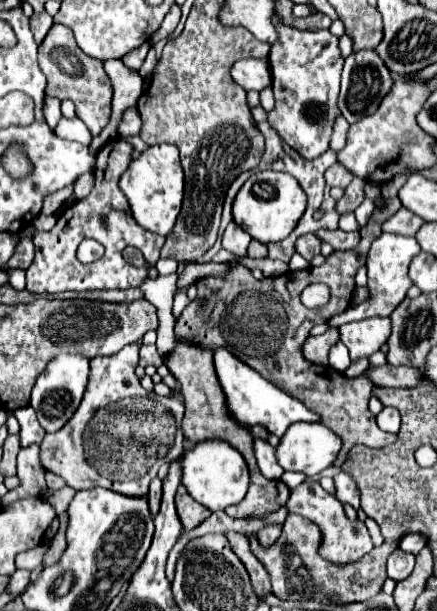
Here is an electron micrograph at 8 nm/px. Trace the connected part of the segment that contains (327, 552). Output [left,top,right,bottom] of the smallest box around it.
[286,480,374,564]

